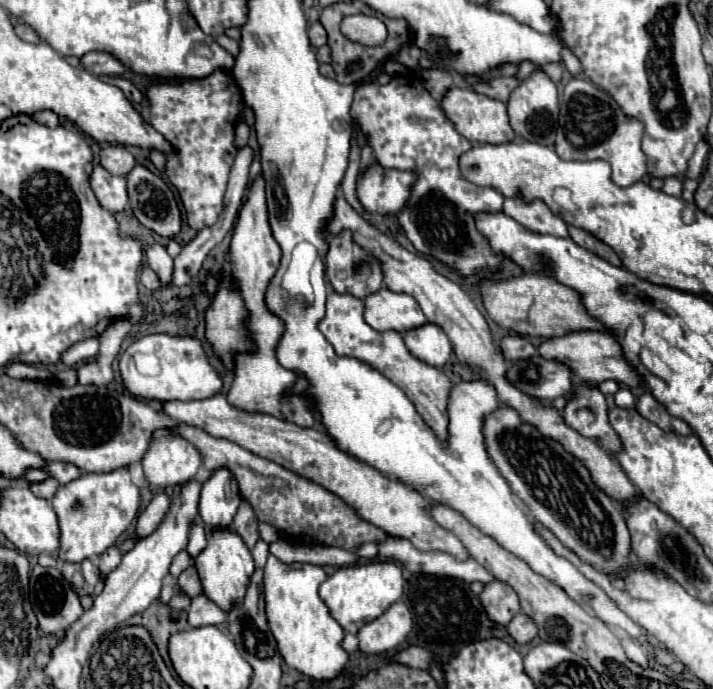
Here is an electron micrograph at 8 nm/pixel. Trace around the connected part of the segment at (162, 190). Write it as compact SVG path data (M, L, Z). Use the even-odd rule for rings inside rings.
M134 165L126 181L134 217L154 233L174 237L180 231L182 217L170 187L142 165Z

